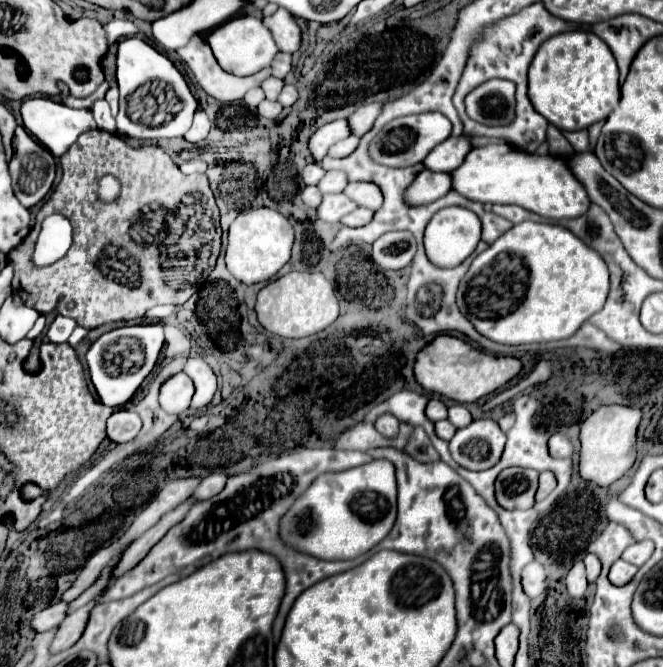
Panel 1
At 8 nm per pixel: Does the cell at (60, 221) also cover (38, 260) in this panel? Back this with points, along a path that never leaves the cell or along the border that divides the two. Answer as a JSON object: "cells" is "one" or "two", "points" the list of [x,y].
{"cells":"one","points":[[54,241]]}

